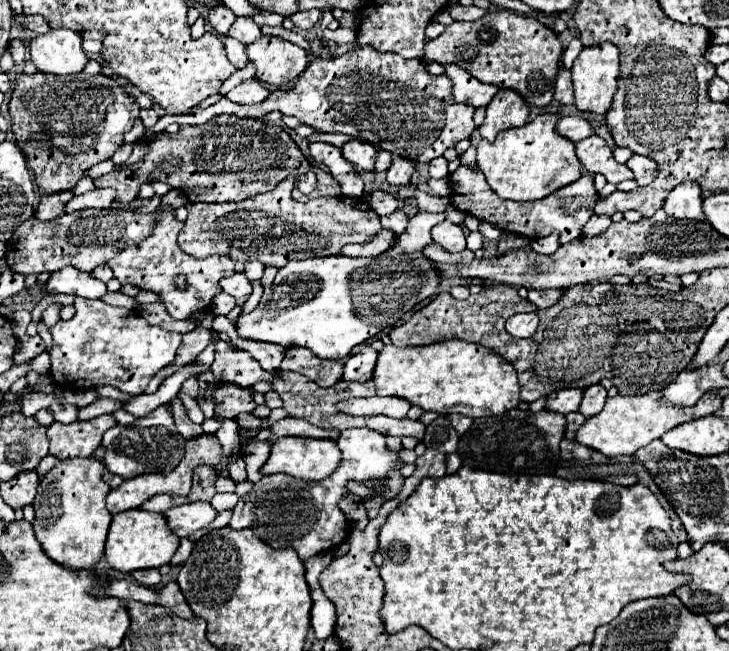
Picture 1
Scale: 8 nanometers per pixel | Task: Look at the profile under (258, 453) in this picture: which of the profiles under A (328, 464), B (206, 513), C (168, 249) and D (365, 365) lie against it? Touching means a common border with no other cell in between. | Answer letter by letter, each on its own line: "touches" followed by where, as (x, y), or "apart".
A: touches (265, 461)
B: apart
C: apart
D: apart

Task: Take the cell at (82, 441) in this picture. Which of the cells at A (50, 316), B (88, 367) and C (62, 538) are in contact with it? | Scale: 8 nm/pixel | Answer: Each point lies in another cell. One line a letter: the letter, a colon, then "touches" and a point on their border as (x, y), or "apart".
A: apart
B: apart
C: touches (74, 457)

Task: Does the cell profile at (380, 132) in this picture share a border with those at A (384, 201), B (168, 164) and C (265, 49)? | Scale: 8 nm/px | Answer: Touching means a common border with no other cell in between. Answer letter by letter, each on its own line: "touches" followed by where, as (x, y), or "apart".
A: apart
B: touches (221, 114)
C: touches (294, 86)

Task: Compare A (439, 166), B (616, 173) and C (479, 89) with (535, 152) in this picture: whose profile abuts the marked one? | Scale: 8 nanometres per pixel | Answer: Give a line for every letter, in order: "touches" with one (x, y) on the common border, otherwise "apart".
A: apart
B: touches (578, 158)
C: apart

